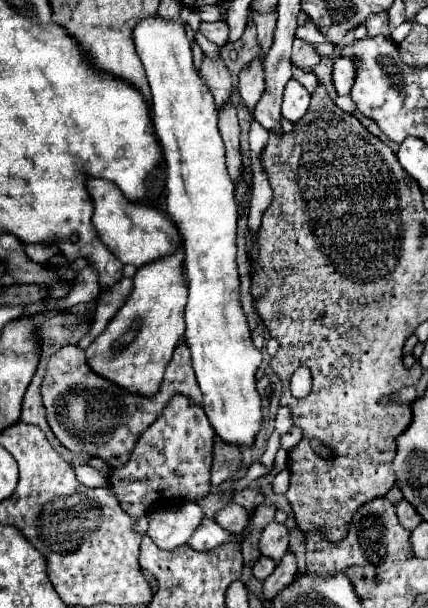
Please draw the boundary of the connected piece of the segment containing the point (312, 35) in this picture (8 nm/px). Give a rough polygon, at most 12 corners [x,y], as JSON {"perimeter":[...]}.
{"perimeter":[[311,19],[297,27],[295,38],[310,44],[327,42]]}

